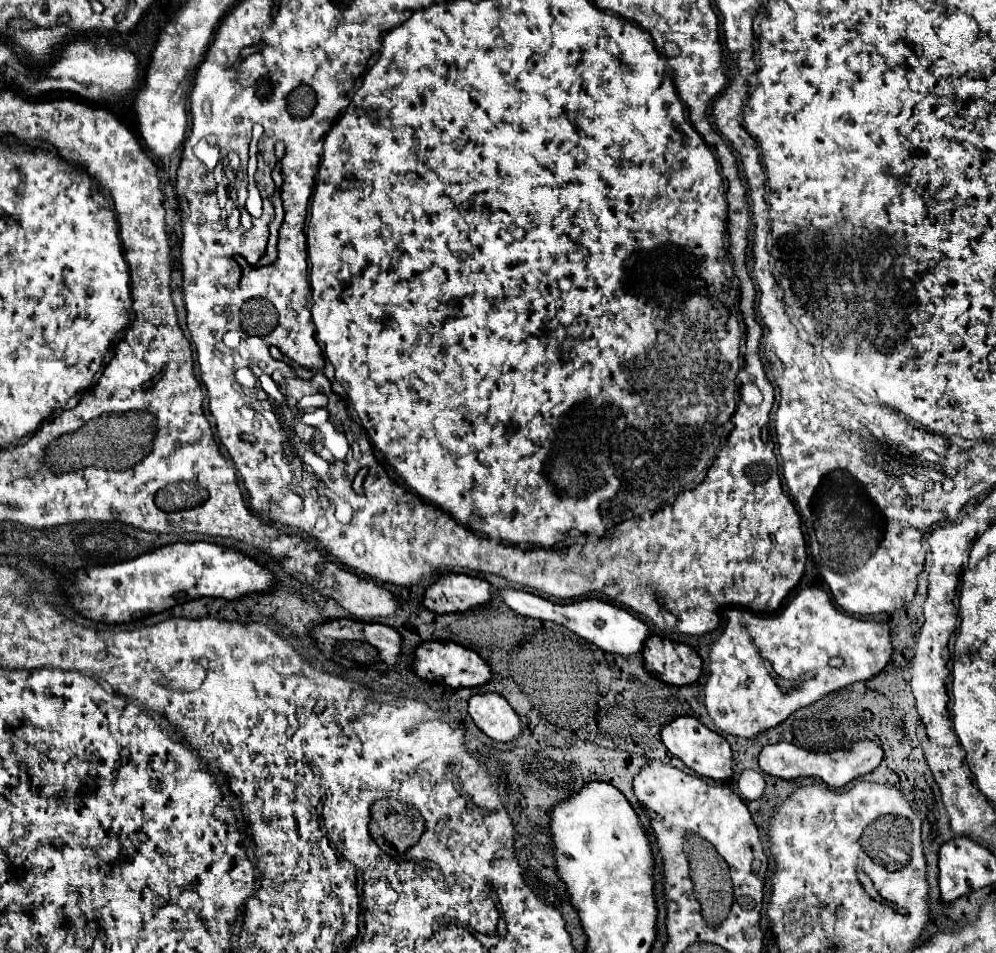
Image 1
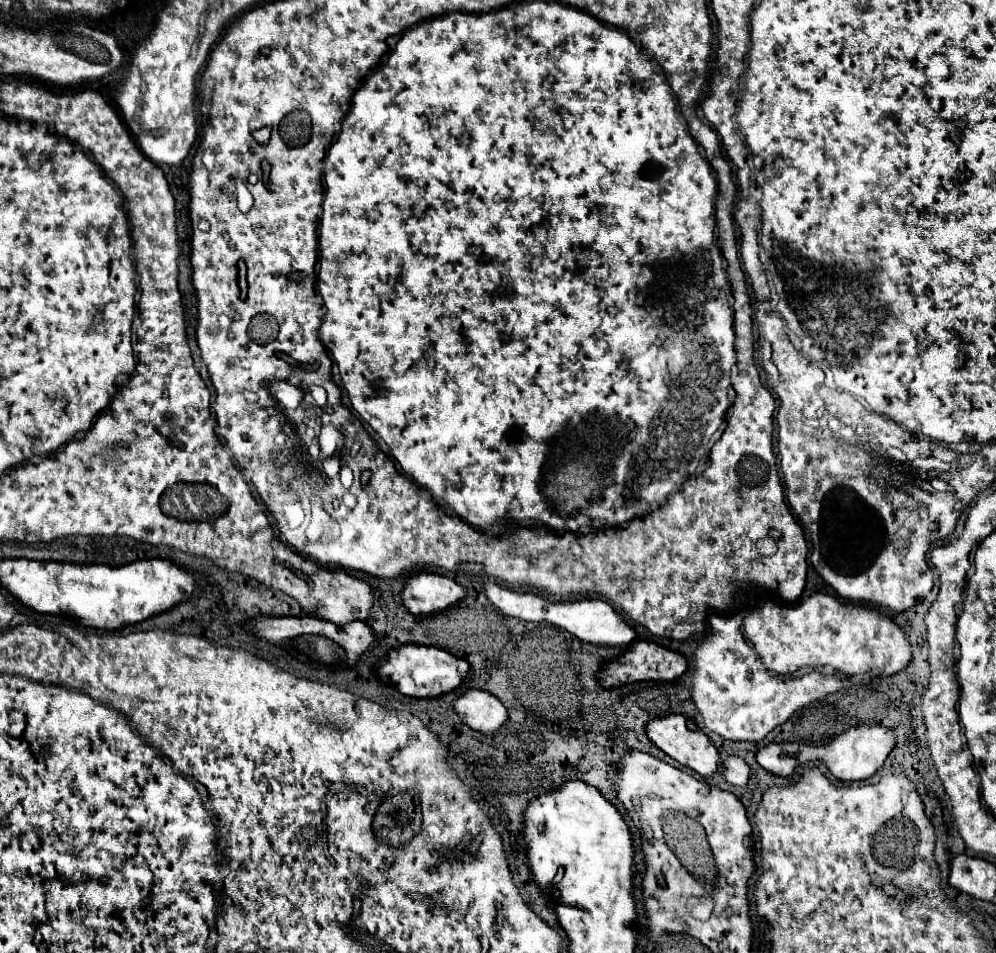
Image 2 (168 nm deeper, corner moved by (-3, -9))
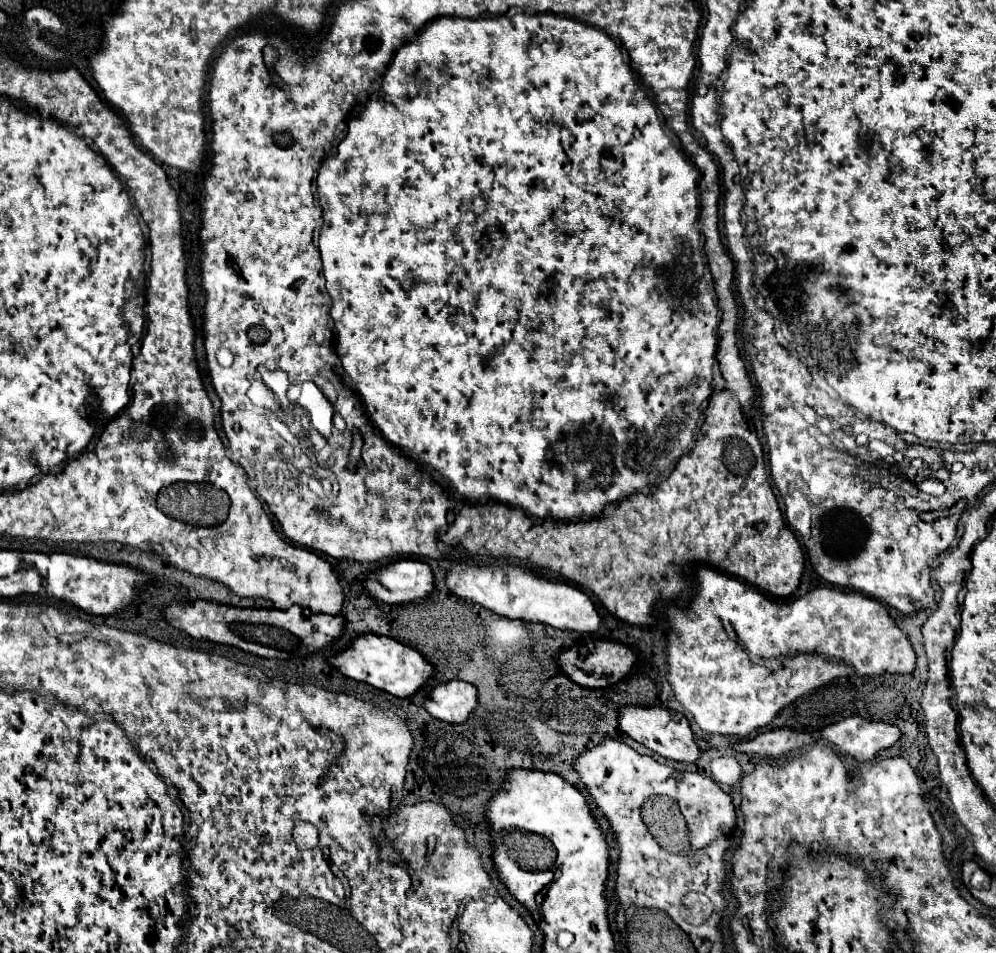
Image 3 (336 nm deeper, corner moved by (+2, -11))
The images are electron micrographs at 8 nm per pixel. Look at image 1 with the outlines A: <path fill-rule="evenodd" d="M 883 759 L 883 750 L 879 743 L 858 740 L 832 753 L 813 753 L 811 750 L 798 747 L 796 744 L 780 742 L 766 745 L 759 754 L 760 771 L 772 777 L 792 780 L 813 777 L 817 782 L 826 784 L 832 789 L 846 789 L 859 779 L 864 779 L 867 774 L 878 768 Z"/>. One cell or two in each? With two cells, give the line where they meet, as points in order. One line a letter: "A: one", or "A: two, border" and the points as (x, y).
A: one

